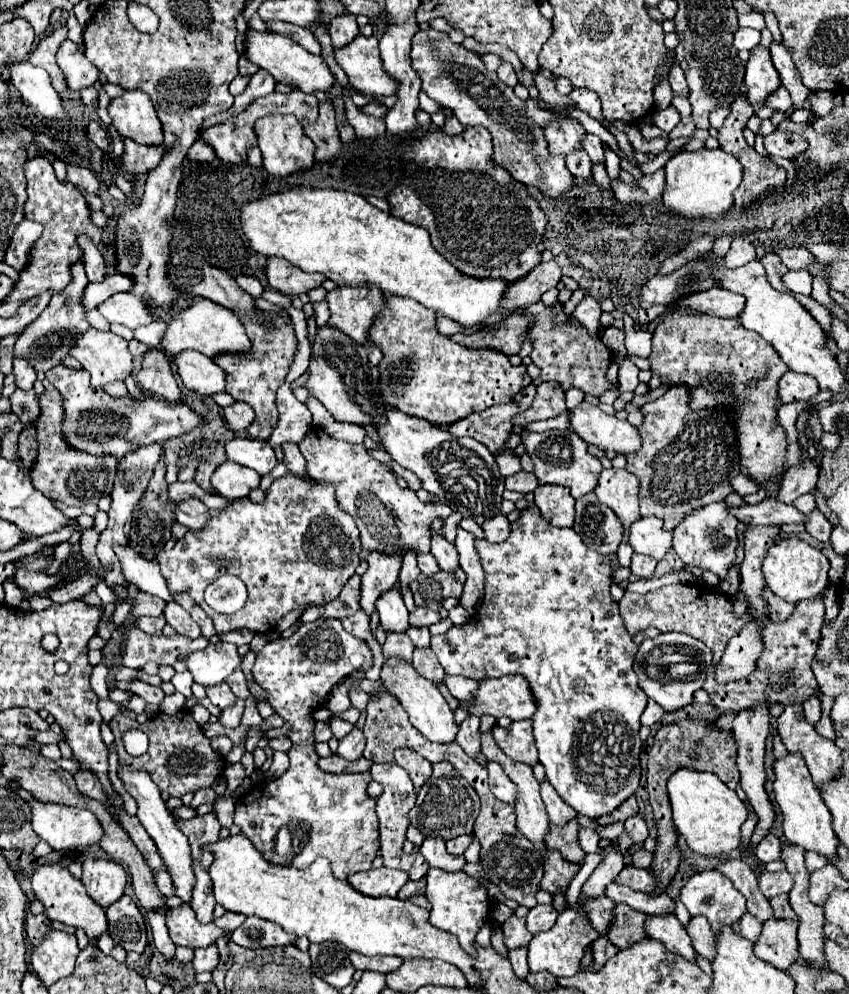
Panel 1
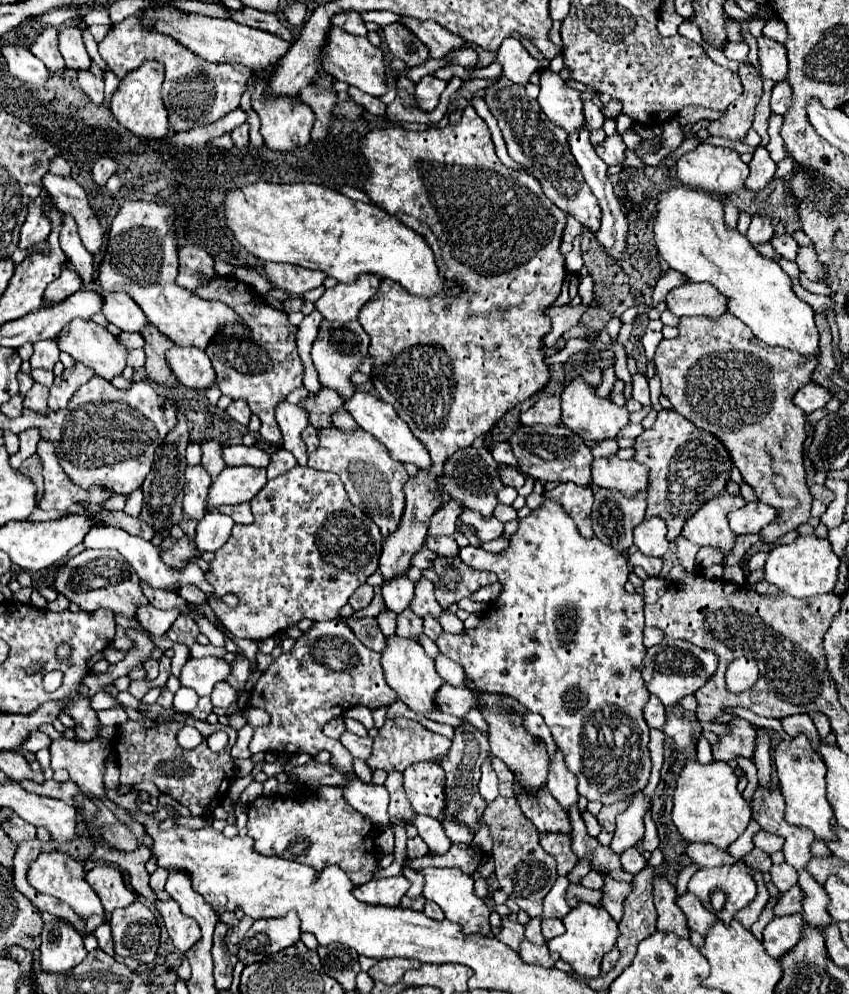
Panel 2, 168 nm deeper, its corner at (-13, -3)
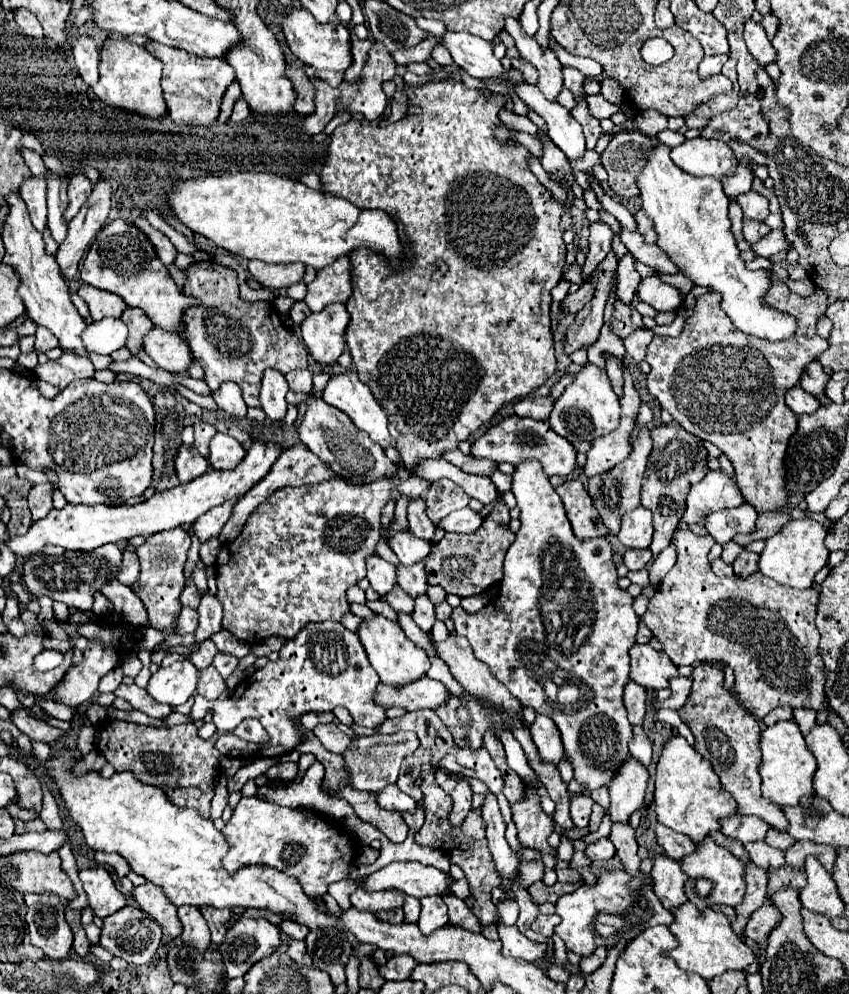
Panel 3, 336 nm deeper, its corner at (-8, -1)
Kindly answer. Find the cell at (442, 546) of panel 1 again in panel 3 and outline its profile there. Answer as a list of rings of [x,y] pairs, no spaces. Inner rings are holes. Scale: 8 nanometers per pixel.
[[[411,499],[407,505],[407,521],[409,521],[409,531],[425,541],[431,541],[433,533],[435,533],[435,525],[431,523],[431,519],[425,513],[425,505],[423,499]]]

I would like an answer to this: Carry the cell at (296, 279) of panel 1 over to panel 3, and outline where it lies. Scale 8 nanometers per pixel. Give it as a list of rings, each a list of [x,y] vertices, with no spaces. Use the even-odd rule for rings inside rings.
[[[257,259],[249,261],[247,269],[249,269],[251,277],[261,287],[267,287],[267,289],[289,287],[289,285],[301,281],[301,277],[305,273],[305,265],[299,265],[299,263],[283,265],[283,263],[263,263]]]

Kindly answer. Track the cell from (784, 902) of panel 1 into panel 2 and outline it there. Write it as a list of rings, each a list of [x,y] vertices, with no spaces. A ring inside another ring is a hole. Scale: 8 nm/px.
[[[794,885],[790,891],[782,895],[778,905],[774,907],[776,915],[790,915],[790,913],[802,913],[802,891],[798,885]]]

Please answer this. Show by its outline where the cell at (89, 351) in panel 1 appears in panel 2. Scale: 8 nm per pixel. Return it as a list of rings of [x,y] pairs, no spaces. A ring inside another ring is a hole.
[[[72,319],[60,333],[58,333],[58,347],[60,351],[66,351],[76,361],[84,363],[86,367],[92,367],[96,375],[102,375],[106,381],[112,381],[116,375],[122,375],[128,359],[128,347],[120,343],[116,335],[112,335],[108,329],[96,325],[94,321],[84,319]]]

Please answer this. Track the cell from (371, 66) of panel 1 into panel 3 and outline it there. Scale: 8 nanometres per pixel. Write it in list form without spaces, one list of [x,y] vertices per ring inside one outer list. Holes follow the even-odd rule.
[[[291,9],[285,13],[281,21],[281,31],[285,35],[285,41],[291,49],[291,53],[303,61],[305,65],[311,65],[313,69],[331,69],[331,71],[345,71],[351,67],[351,43],[349,43],[349,29],[339,23],[317,23],[311,13],[305,9]]]

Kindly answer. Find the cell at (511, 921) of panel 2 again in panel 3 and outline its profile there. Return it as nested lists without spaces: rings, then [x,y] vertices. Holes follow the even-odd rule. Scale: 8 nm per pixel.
[[[423,765],[421,769],[421,791],[425,793],[423,807],[425,807],[425,823],[415,835],[415,843],[419,845],[431,845],[435,849],[443,849],[451,861],[451,865],[457,865],[463,869],[465,879],[469,881],[469,891],[471,895],[467,897],[467,905],[473,911],[473,915],[479,919],[481,925],[489,925],[491,921],[497,921],[497,909],[495,903],[491,901],[491,889],[499,885],[499,875],[495,873],[495,867],[491,865],[491,853],[487,847],[487,837],[485,837],[485,821],[481,817],[481,809],[471,809],[469,815],[463,819],[461,825],[451,825],[449,823],[449,813],[451,813],[451,797],[443,793],[443,789],[435,783],[435,769],[433,765]]]

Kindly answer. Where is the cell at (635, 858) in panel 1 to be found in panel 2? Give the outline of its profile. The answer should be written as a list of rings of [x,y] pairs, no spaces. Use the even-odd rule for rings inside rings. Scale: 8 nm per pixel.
[[[630,847],[628,851],[624,851],[624,853],[620,855],[620,861],[622,861],[622,867],[624,867],[626,871],[634,873],[634,875],[638,875],[638,871],[642,871],[642,869],[648,865],[648,861],[644,859],[644,855],[642,855],[636,847]]]

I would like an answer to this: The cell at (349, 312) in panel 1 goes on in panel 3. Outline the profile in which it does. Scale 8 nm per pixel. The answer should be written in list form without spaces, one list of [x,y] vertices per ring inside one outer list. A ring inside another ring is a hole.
[[[339,257],[339,261],[327,265],[327,269],[317,271],[317,277],[307,285],[305,297],[311,311],[317,313],[331,303],[347,303],[353,293],[349,269],[349,257]]]

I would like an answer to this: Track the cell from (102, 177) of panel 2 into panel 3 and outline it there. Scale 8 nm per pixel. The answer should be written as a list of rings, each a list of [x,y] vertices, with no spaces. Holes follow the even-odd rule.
[[[71,177],[69,181],[69,207],[67,213],[63,213],[63,219],[69,223],[71,217],[75,217],[81,209],[81,205],[87,201],[89,193],[93,189],[93,183],[87,177]]]

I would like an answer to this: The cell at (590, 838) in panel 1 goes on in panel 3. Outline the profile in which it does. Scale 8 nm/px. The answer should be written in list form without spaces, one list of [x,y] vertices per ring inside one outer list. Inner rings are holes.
[[[573,795],[571,797],[571,817],[573,817],[575,827],[585,827],[589,823],[593,803],[595,801],[589,795]]]

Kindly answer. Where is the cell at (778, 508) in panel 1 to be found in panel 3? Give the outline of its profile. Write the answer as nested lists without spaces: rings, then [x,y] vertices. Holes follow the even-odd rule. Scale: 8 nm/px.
[[[739,505],[733,509],[723,509],[707,515],[705,529],[715,537],[717,543],[727,543],[735,533],[753,533],[755,531],[757,511],[751,505]]]

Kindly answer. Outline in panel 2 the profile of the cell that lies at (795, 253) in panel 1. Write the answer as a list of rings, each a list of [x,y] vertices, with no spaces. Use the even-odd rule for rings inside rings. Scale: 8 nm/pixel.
[[[780,235],[780,237],[774,237],[772,241],[770,241],[770,245],[784,257],[784,259],[788,259],[788,261],[796,261],[796,255],[798,255],[798,243],[792,239],[792,237],[788,237],[788,235]]]

